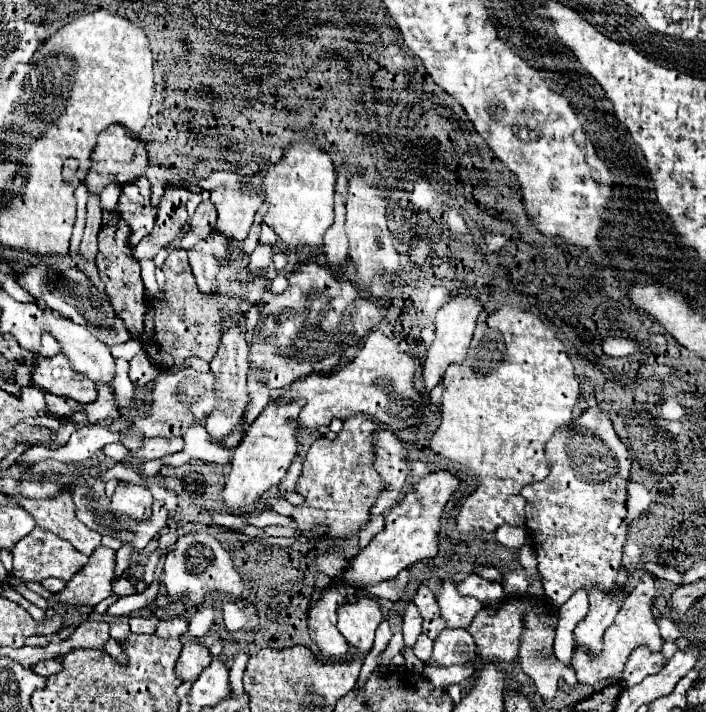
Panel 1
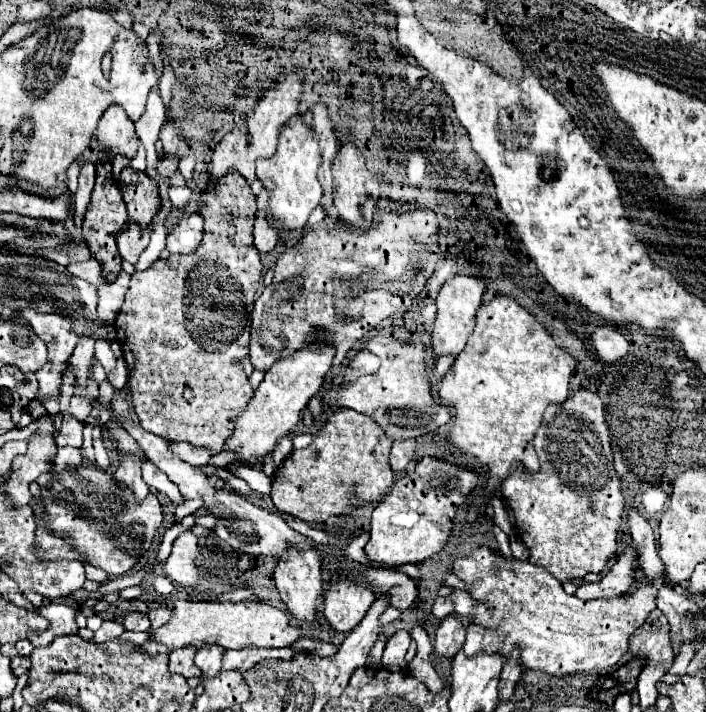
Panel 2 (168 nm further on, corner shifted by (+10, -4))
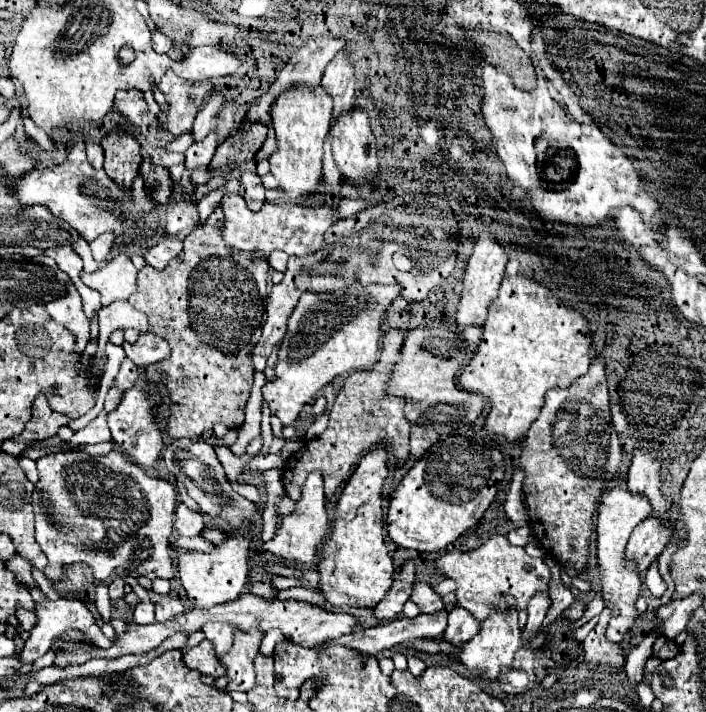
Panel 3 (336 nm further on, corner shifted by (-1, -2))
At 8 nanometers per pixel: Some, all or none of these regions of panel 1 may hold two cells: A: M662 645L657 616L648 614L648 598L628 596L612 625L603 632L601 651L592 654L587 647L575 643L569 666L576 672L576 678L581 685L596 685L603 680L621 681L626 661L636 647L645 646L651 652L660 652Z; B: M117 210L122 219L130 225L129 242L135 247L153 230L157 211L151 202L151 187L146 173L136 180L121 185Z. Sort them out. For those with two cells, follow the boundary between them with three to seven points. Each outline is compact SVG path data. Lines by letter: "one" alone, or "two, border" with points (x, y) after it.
A: one
B: one

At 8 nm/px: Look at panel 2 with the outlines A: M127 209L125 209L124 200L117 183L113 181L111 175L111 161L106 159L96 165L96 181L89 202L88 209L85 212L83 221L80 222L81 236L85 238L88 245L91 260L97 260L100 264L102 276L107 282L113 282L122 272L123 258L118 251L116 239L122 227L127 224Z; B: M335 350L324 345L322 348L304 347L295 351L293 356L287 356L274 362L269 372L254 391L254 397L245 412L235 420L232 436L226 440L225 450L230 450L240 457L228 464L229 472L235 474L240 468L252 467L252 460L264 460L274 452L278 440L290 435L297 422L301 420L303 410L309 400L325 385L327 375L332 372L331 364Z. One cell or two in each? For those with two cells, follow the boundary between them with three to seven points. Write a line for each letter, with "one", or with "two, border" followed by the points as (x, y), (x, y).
A: one
B: one

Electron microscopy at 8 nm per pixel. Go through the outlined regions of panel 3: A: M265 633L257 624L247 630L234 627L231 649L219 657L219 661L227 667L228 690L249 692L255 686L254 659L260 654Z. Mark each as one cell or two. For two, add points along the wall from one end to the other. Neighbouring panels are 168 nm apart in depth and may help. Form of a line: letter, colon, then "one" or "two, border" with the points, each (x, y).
A: one

